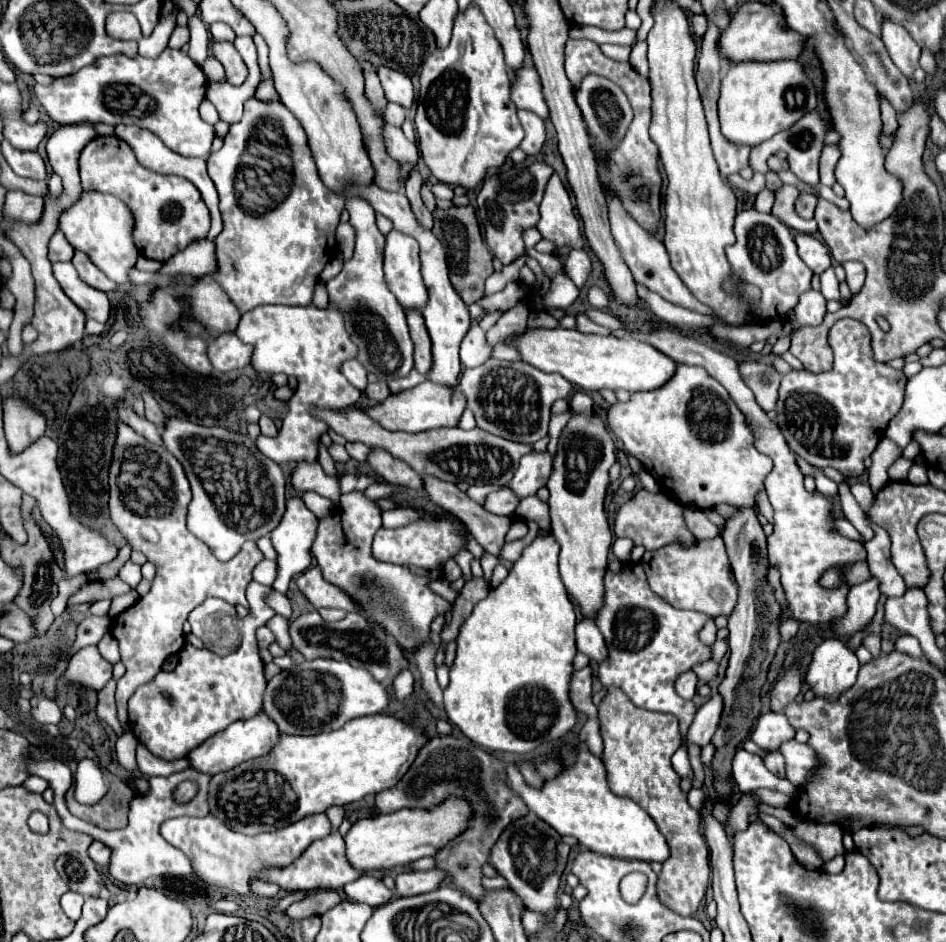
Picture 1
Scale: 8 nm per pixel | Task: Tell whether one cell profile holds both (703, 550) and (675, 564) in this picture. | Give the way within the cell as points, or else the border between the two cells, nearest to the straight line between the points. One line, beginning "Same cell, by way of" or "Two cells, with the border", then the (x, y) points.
Same cell, by way of (688, 558)

